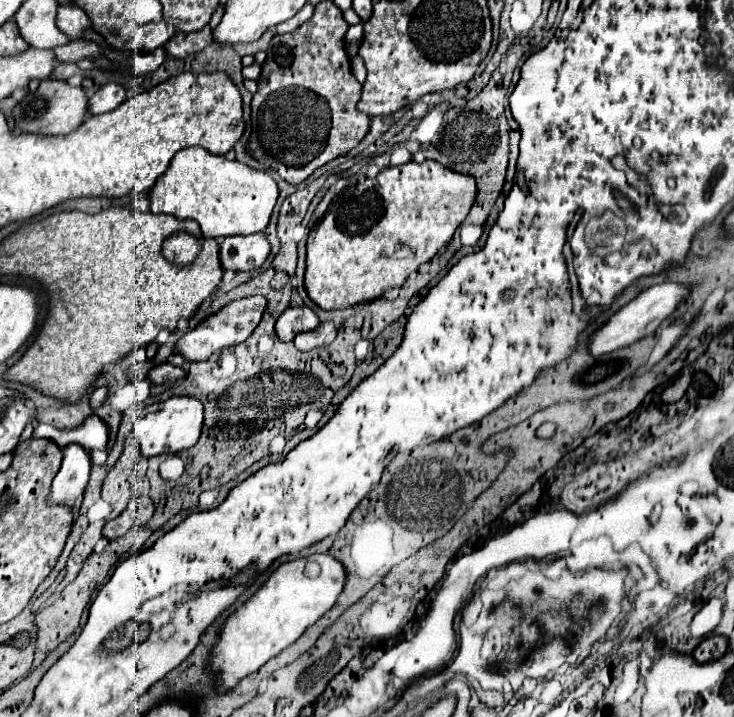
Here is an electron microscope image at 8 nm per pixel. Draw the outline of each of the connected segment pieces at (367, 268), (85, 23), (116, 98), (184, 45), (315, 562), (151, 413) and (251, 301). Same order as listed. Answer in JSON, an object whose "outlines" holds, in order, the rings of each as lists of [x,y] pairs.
{"outlines":[[[[426,159],[424,163],[410,161],[398,167],[386,167],[374,179],[366,177],[354,187],[344,189],[330,203],[318,227],[310,231],[304,277],[308,297],[318,307],[332,311],[374,301],[384,291],[402,287],[422,263],[428,263],[448,247],[456,229],[476,203],[476,193],[476,179],[472,179],[472,175],[456,173],[432,159]]],[[[60,5],[60,11],[58,11],[58,27],[62,33],[66,33],[72,41],[80,41],[84,31],[92,31],[92,23],[90,19],[86,17],[86,13],[72,5],[72,7],[64,7]]],[[[106,83],[102,85],[94,97],[90,97],[90,113],[108,113],[108,111],[114,111],[122,101],[126,101],[128,97],[128,89],[120,83]]],[[[206,27],[206,39],[204,39],[204,29],[202,31],[192,31],[192,33],[178,31],[162,47],[166,51],[166,57],[184,59],[188,55],[194,55],[194,53],[202,51],[210,43],[212,43],[212,29]]],[[[308,555],[294,561],[288,561],[280,565],[270,579],[258,589],[258,593],[246,601],[232,617],[228,617],[226,625],[222,627],[222,637],[218,645],[212,649],[212,671],[218,673],[222,687],[234,687],[244,675],[250,675],[252,671],[258,671],[268,659],[276,657],[280,651],[290,647],[300,639],[300,635],[318,619],[322,619],[338,601],[340,593],[344,591],[348,581],[348,569],[334,559],[332,555]]],[[[170,397],[166,401],[148,405],[138,411],[134,419],[134,437],[142,445],[144,457],[156,457],[164,453],[180,453],[184,449],[190,449],[198,443],[202,435],[202,423],[204,423],[204,405],[194,397]]],[[[262,295],[244,297],[244,299],[238,299],[238,301],[232,301],[232,303],[224,305],[216,315],[206,317],[196,329],[192,329],[184,337],[180,337],[178,345],[176,345],[176,351],[188,361],[206,361],[216,351],[222,351],[226,347],[244,343],[252,335],[252,331],[258,327],[260,319],[266,311],[266,305],[268,305],[268,299],[264,299]]]]}

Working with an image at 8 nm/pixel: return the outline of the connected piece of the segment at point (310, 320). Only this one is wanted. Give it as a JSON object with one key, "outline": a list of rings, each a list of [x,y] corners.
{"outline":[[[290,307],[276,321],[276,333],[280,341],[294,341],[298,333],[312,331],[320,325],[316,313],[308,307]]]}

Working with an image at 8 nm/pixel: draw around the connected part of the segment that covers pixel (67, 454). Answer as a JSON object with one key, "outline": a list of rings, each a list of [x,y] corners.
{"outline":[[[76,445],[64,447],[62,453],[64,453],[62,467],[52,481],[48,503],[68,507],[70,511],[76,513],[90,481],[92,461],[90,455]]]}

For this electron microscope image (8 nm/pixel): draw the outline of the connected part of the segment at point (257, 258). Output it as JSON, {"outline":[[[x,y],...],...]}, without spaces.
{"outline":[[[234,235],[220,241],[220,261],[224,269],[254,271],[270,255],[270,243],[264,235]]]}

